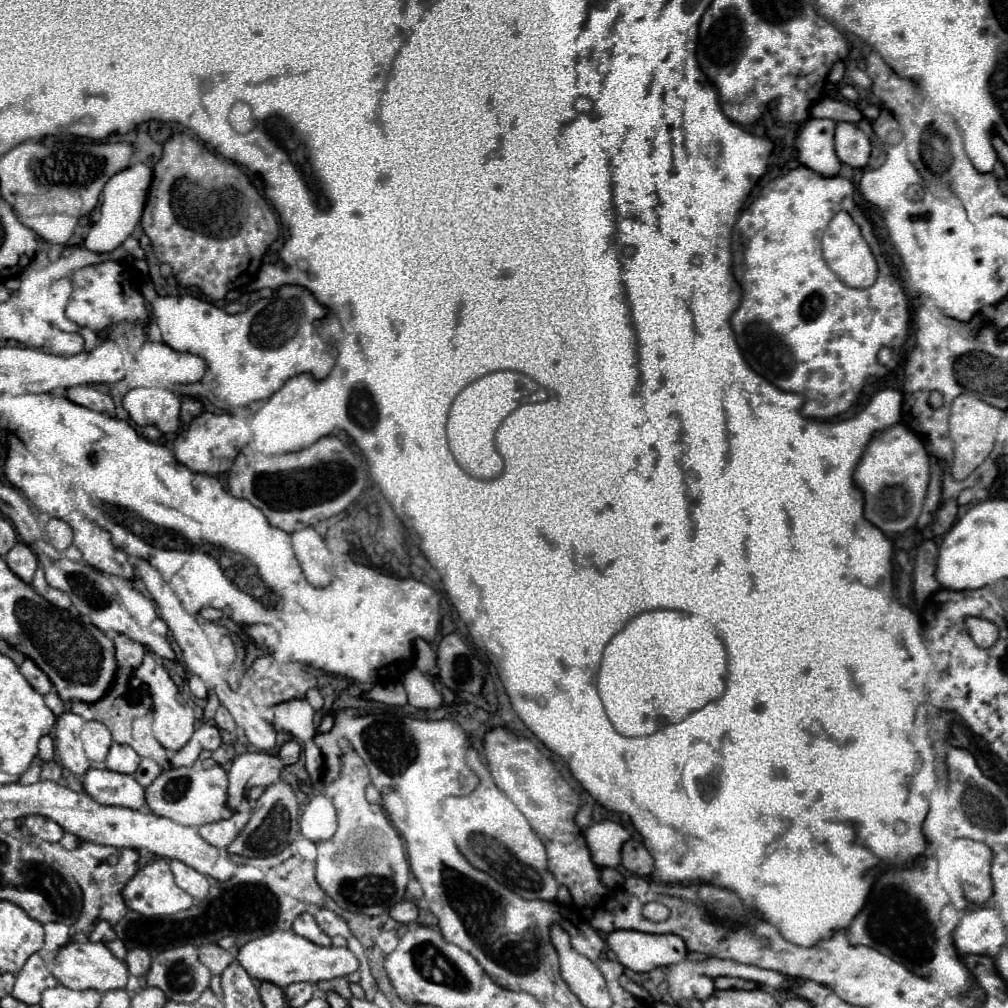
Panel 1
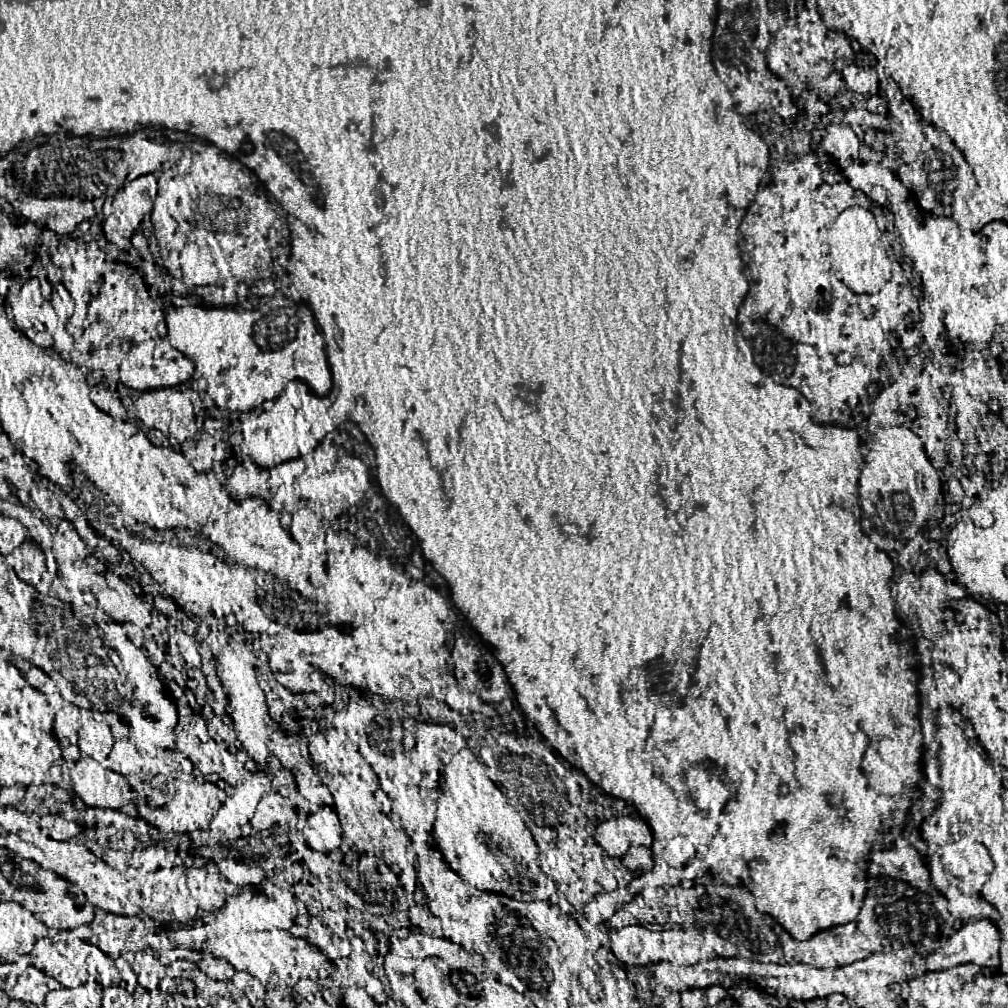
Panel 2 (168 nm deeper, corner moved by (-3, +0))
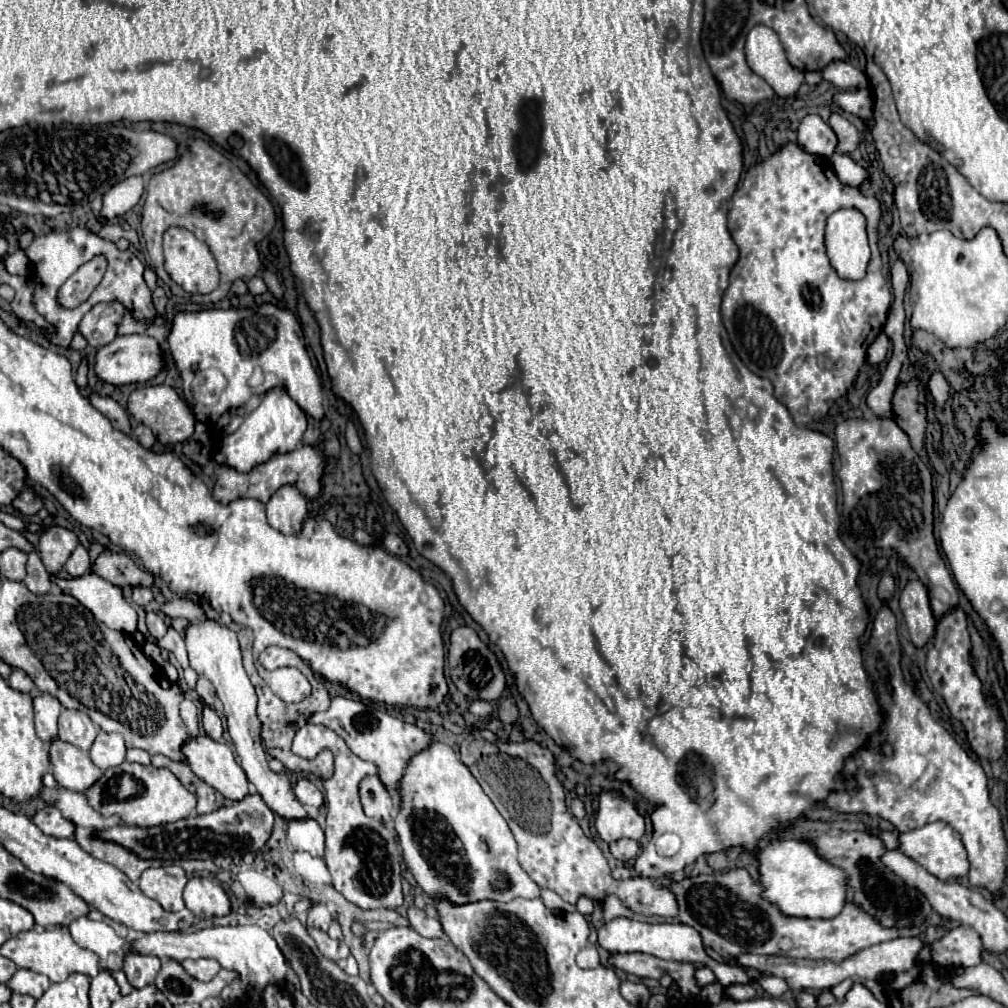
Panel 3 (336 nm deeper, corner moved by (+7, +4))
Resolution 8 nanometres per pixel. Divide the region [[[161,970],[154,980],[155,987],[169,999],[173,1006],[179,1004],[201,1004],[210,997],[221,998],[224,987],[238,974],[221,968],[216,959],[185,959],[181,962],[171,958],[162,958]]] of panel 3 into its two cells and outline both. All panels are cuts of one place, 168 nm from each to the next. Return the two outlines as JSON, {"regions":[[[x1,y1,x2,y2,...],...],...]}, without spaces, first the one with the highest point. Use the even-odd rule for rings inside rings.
{"regions":[[[162,958,161,960,161,970,159,970,154,984,173,1006,196,1005,210,997,221,998,224,987,238,978,238,974,234,971,221,968,212,981,199,981,183,969,181,962,171,958]],[[185,959,181,961,183,969,199,981,209,982,221,971,221,965,216,959]]]}

